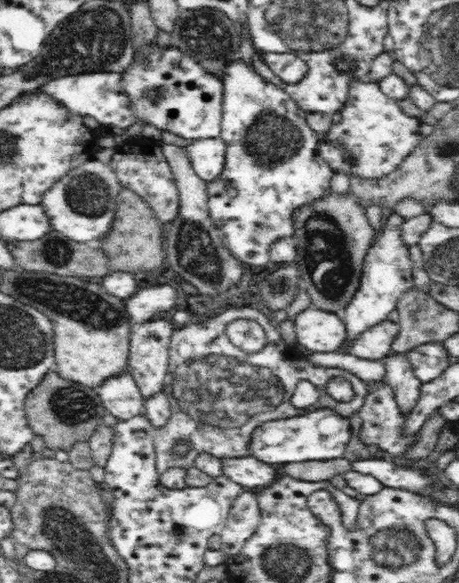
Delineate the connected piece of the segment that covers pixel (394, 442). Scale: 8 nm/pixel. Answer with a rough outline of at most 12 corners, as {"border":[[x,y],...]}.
{"border":[[392,390],[369,393],[358,411],[361,439],[392,455],[416,436],[399,434],[405,418]]}

